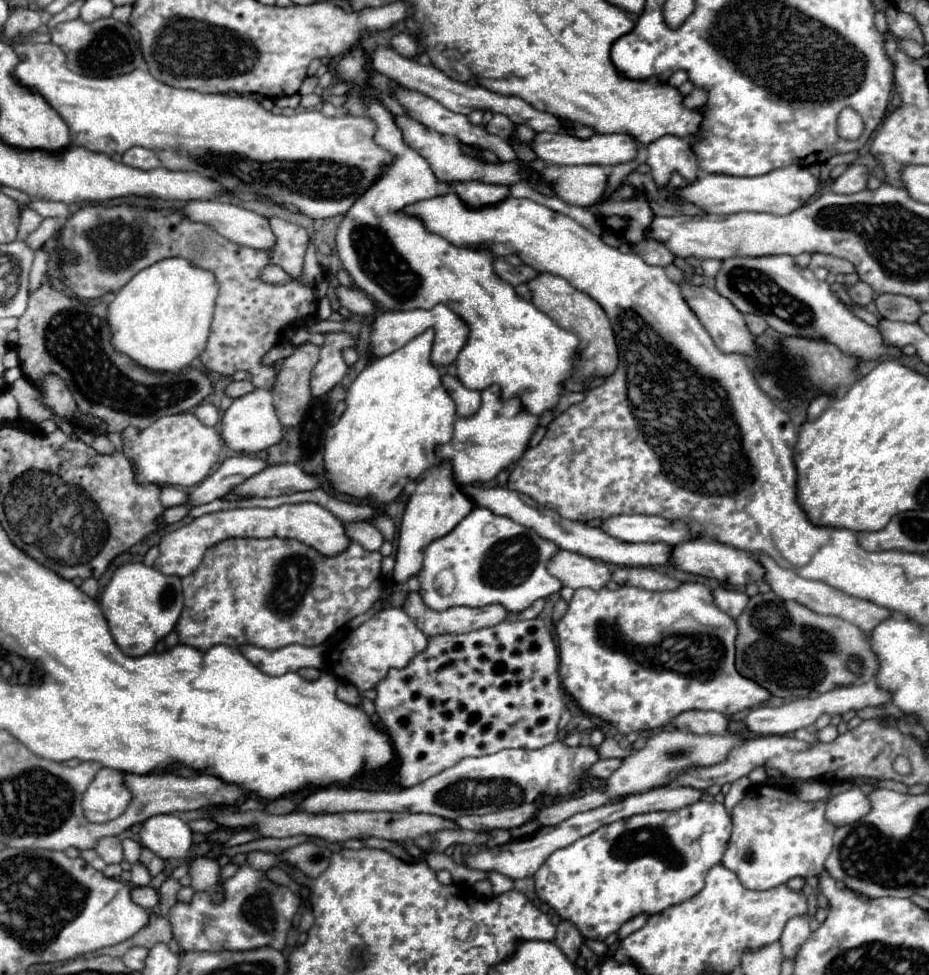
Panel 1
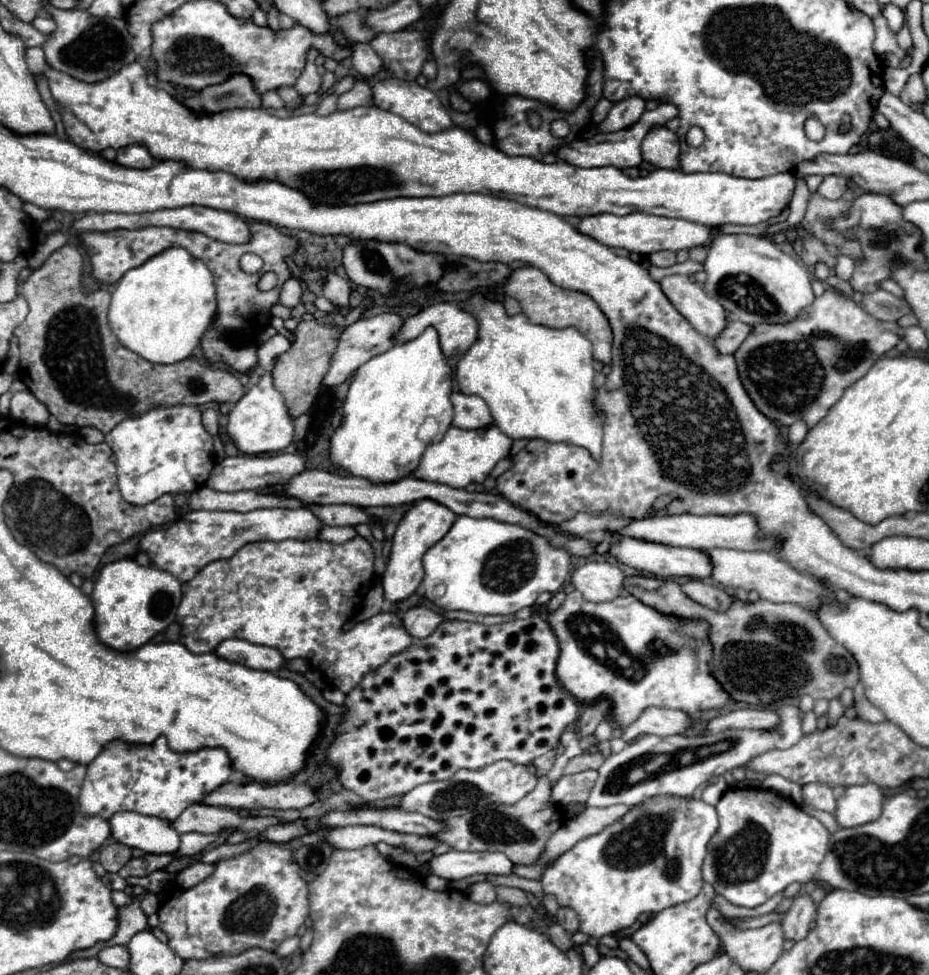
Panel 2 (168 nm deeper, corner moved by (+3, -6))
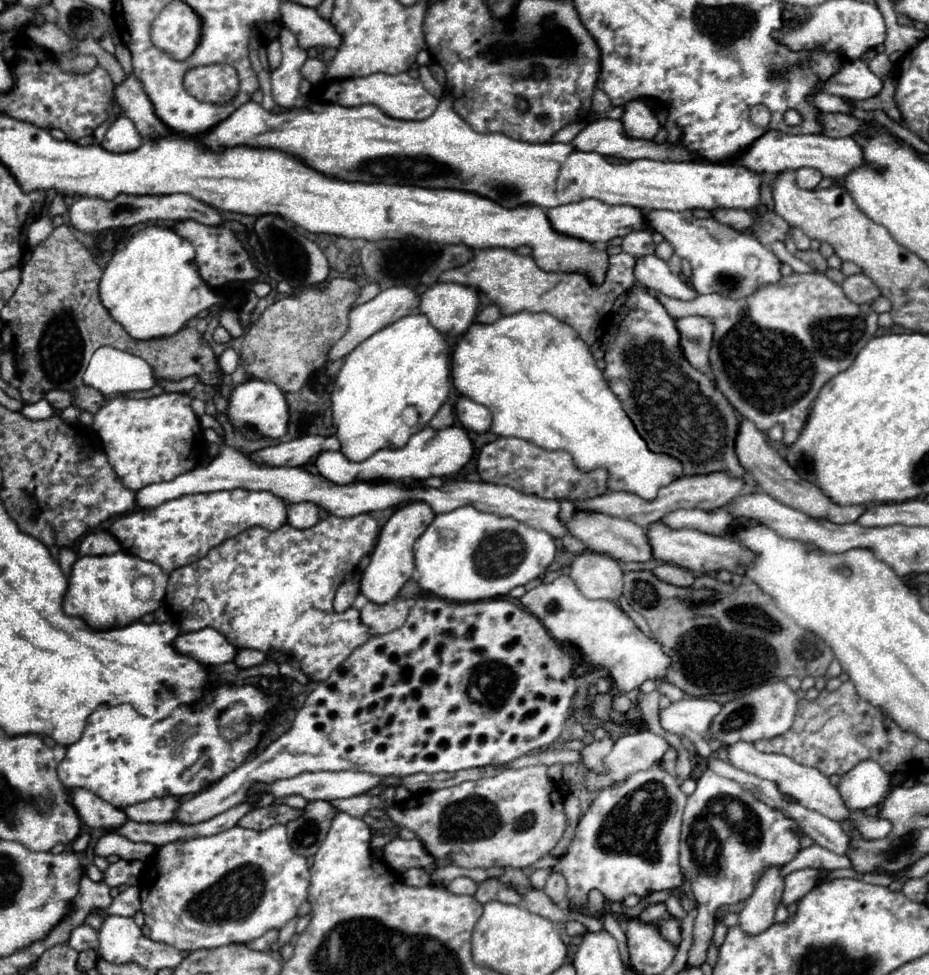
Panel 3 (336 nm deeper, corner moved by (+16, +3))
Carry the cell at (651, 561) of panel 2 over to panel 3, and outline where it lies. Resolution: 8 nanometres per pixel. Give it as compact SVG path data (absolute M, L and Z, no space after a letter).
M558 500L560 502L560 520L566 526L568 534L576 536L578 540L582 540L586 544L588 550L592 552L600 552L600 554L608 554L612 558L618 560L634 560L634 562L646 562L650 560L650 548L644 536L644 528L640 528L638 524L632 524L630 520L624 518L616 518L616 516L608 516L602 512L588 512L588 510L580 510L576 508L576 504L572 500Z

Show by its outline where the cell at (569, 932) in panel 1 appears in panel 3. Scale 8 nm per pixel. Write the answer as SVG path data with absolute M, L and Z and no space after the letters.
M550 870L548 874L548 880L546 880L546 886L544 886L544 892L548 894L548 898L554 902L554 904L562 904L566 900L566 878L556 872L556 870Z

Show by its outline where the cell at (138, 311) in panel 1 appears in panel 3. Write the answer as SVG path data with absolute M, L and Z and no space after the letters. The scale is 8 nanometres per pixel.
M146 226L134 232L108 262L100 280L100 300L110 316L136 340L176 334L190 318L220 302L216 290L200 278L194 248L168 226Z

